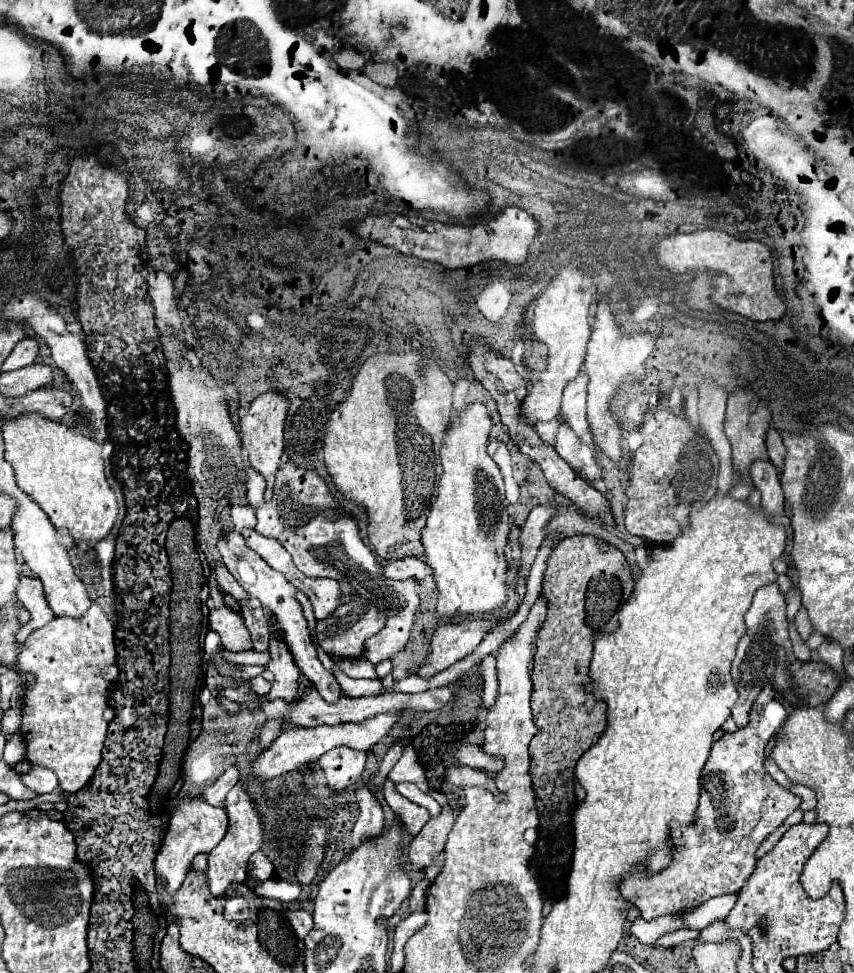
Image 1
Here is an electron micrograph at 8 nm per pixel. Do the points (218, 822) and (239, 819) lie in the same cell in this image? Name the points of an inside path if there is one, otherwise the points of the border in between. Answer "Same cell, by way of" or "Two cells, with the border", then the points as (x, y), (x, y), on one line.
Two cells, with the border (208, 855), (210, 855), (214, 848), (217, 848), (220, 840), (226, 835), (229, 820), (225, 808)

